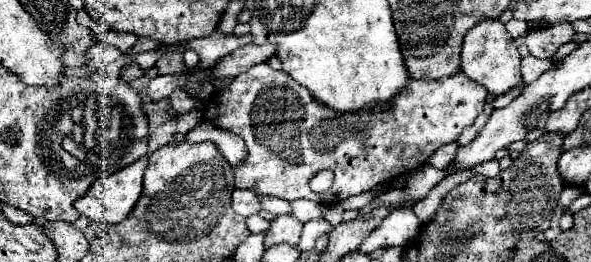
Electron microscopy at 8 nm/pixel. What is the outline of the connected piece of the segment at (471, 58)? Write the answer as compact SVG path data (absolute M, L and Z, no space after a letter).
M483 21L483 25L477 25L467 33L461 47L461 71L469 79L481 83L493 97L505 95L523 83L519 51L501 21Z

